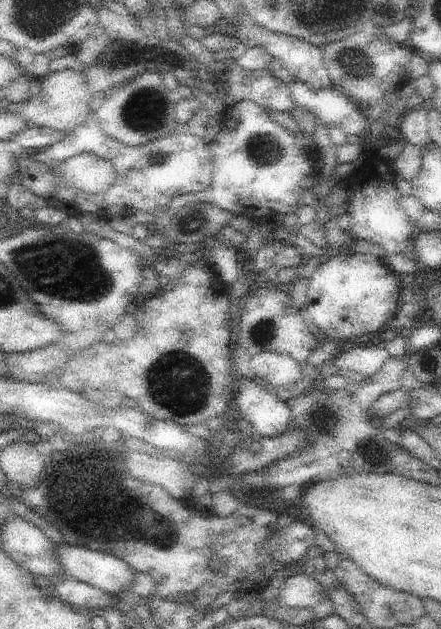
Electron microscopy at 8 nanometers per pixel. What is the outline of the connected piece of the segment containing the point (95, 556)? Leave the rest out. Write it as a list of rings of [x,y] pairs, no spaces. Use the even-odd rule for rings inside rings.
[[[55,544],[57,561],[65,574],[101,588],[110,595],[131,588],[137,574],[124,560],[84,546]]]

